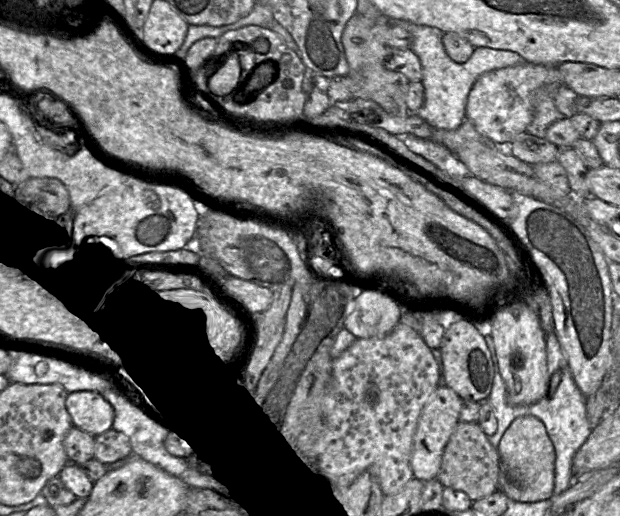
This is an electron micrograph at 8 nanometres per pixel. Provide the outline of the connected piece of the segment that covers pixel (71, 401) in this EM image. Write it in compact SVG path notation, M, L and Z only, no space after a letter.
M80 390L67 393L65 407L73 426L94 437L112 428L114 410L98 392Z

